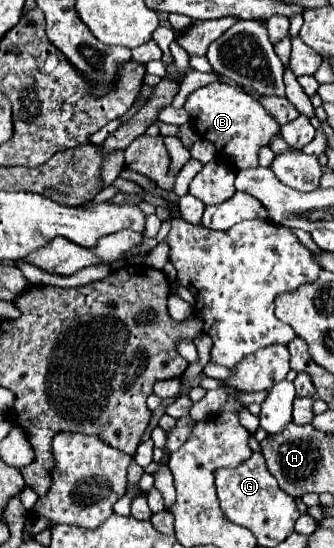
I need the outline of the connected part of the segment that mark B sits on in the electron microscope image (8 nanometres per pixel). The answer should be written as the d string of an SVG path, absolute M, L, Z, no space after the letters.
M215 81L213 87L199 87L187 97L185 109L191 115L191 125L201 139L207 139L215 145L219 157L227 159L227 163L235 169L251 169L257 167L259 149L269 145L271 139L279 133L279 125L273 115L261 107L259 99L247 95L235 85Z

